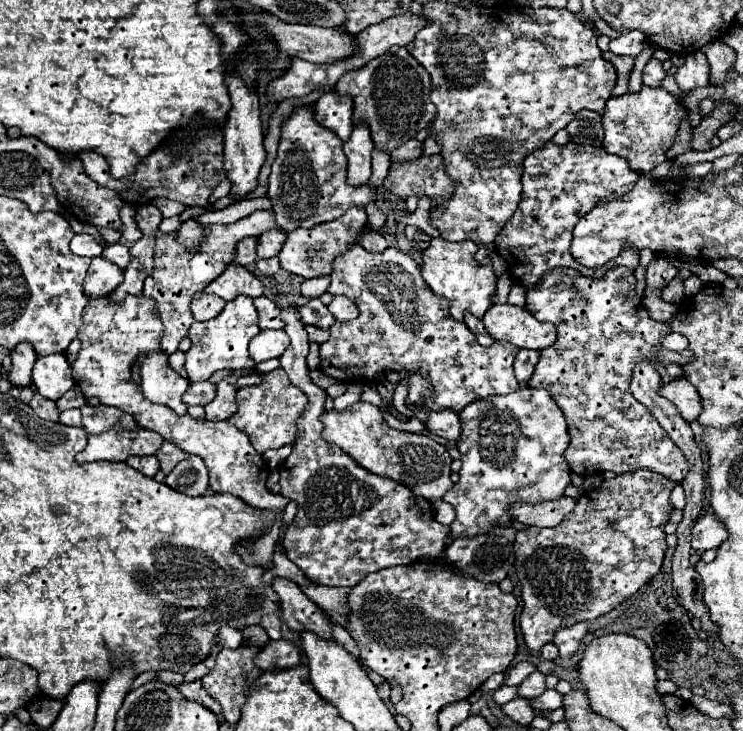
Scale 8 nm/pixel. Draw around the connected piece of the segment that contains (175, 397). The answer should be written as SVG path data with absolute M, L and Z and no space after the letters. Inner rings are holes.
M158 350L158 352L146 354L138 360L142 362L142 366L140 366L142 394L150 402L172 408L176 414L186 414L182 394L186 392L190 382L186 378L182 378L180 374L172 372L172 368L168 366L166 354Z

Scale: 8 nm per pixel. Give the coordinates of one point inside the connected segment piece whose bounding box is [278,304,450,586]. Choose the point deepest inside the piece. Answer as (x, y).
(350, 522)

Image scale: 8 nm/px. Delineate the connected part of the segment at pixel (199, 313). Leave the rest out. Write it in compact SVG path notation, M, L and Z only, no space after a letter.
M206 292L194 294L194 298L192 298L194 320L204 322L204 320L210 320L210 318L218 316L222 312L224 304L226 302L222 298L216 298L216 294L206 294Z

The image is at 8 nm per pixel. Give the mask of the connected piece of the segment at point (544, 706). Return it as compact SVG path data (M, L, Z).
M546 690L542 696L532 700L532 708L536 710L556 710L564 706L564 696L558 690Z

